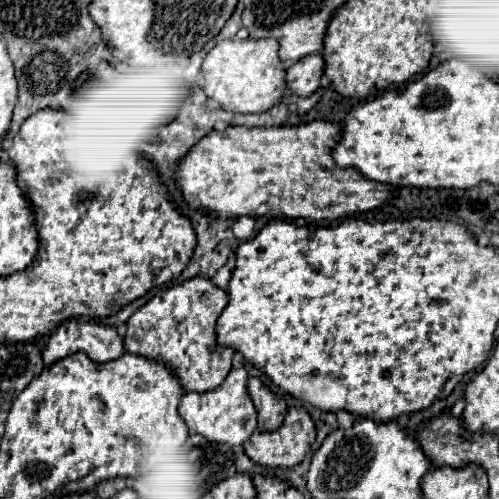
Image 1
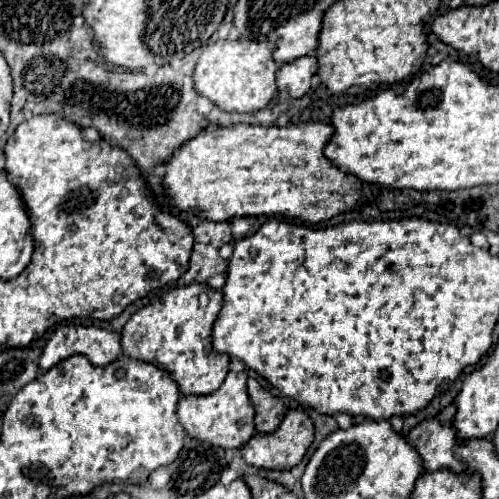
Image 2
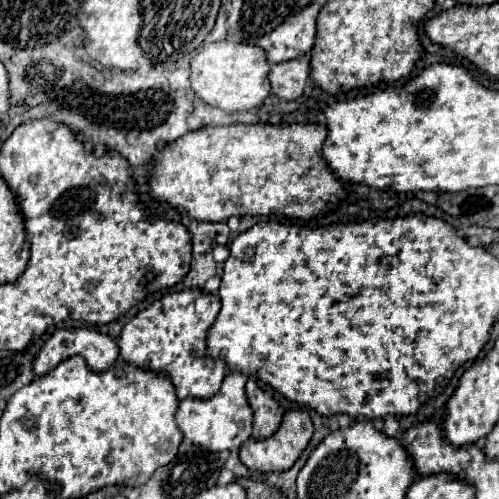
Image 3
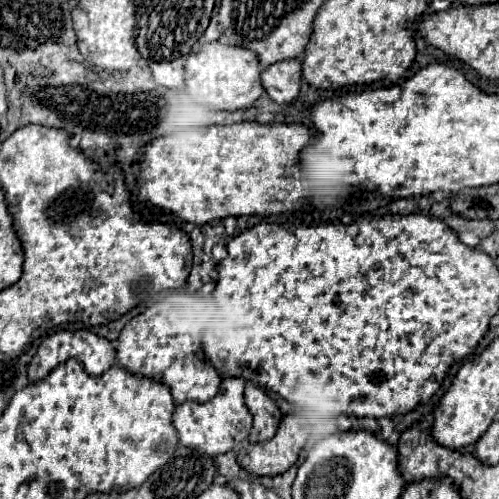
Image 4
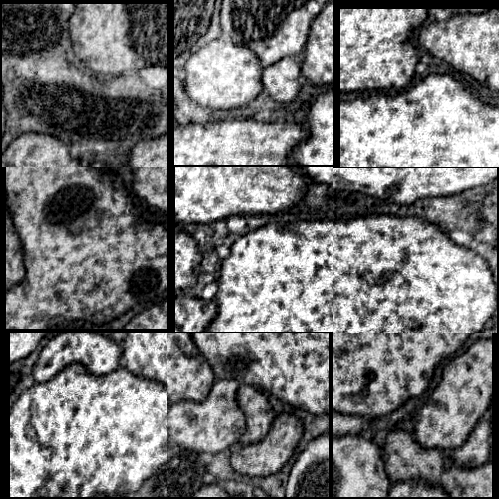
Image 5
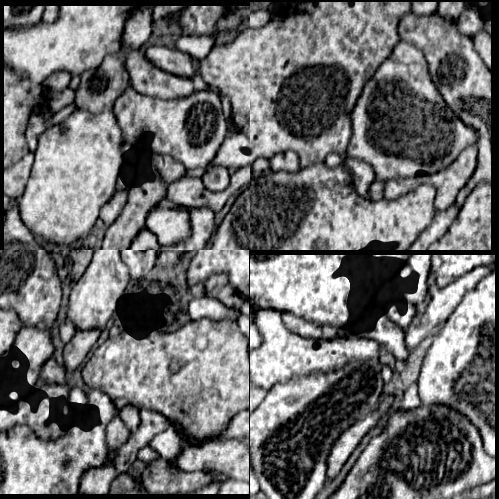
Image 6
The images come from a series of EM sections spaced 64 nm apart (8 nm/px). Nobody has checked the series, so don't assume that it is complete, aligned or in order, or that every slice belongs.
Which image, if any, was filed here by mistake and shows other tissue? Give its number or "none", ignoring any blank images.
6

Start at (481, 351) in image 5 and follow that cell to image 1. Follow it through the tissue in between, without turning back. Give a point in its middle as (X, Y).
(492, 394)

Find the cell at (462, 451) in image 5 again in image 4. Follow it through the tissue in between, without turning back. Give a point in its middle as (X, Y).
(490, 450)

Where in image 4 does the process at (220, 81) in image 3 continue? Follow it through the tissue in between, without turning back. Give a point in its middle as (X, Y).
(221, 77)

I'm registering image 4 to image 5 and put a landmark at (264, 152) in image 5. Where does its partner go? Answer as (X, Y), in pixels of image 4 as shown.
(257, 154)

